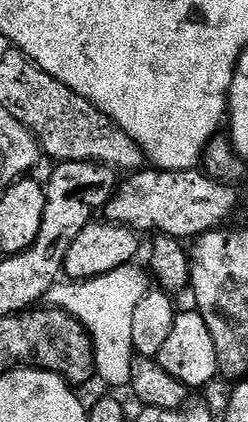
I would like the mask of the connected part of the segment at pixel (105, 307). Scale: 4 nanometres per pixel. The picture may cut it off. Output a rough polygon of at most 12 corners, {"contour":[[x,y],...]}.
{"contour":[[136,264],[58,281],[47,303],[91,334],[97,377],[130,386],[132,319],[150,289]]}

